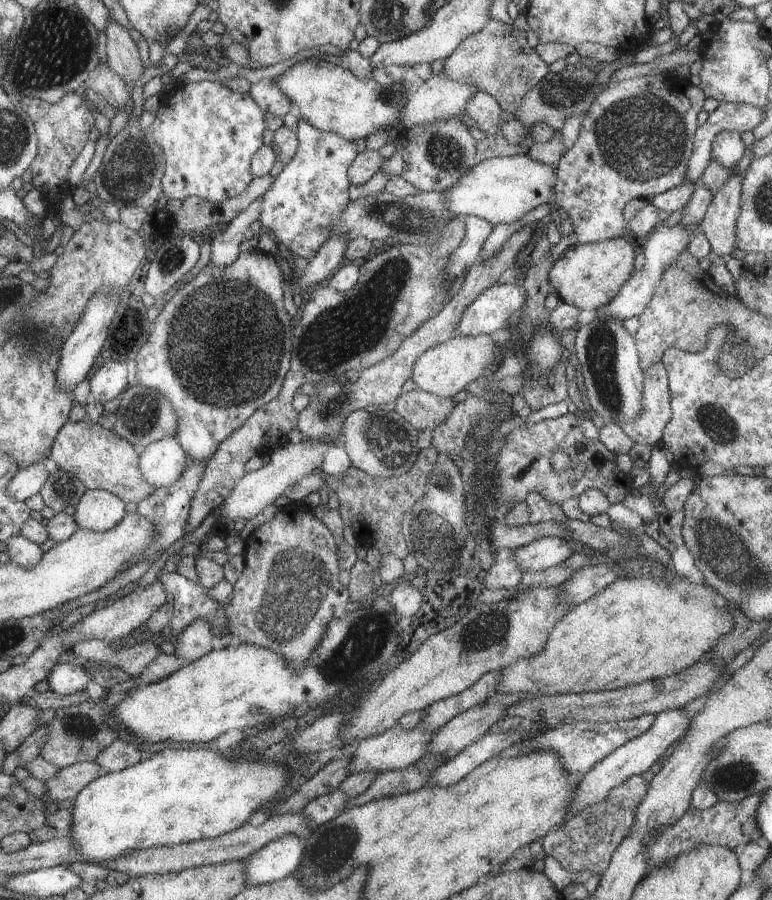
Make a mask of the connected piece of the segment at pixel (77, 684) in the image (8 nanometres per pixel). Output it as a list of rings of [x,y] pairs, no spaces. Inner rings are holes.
[[[66,658],[56,663],[45,679],[49,690],[62,696],[75,695],[86,689],[90,682],[89,677],[88,670],[84,670],[82,666],[74,666],[73,662]]]

